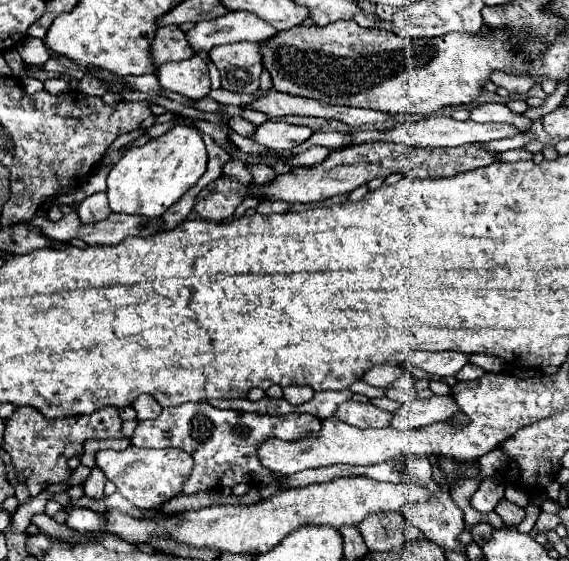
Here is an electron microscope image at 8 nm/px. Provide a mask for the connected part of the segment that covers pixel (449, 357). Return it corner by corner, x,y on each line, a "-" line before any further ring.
411,351
407,355
407,361
415,367
423,369
429,375
437,377
449,377
455,375
463,365
469,363
469,357
455,351
441,351
441,353
429,353
429,351

